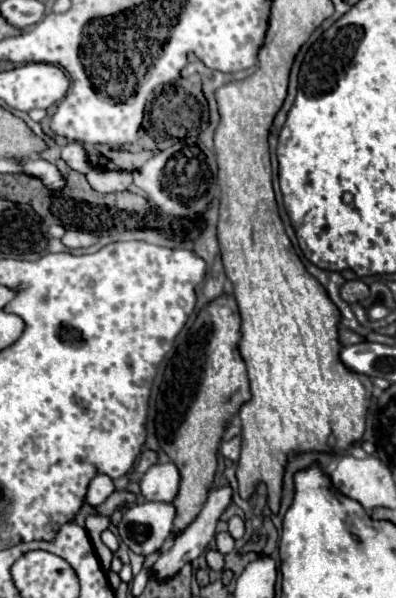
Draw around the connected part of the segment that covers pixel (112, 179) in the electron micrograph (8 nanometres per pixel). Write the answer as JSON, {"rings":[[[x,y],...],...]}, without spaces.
{"rings":[[[90,169],[86,173],[88,183],[100,191],[100,193],[112,193],[112,191],[126,191],[134,181],[128,171],[106,171],[106,169]]]}

